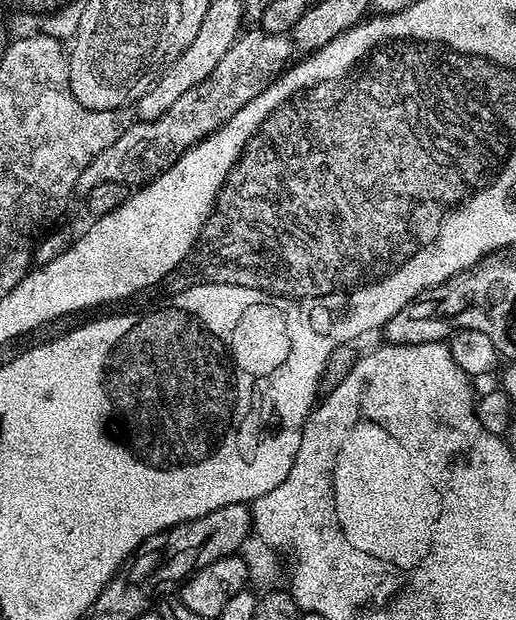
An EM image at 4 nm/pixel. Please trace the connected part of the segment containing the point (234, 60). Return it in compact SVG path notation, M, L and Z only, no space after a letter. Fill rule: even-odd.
M260 27L250 29L253 29L250 33L249 30L242 32L227 55L219 59L219 67L215 67L215 71L211 71L211 75L207 75L203 83L191 87L191 91L187 91L187 95L183 95L166 113L159 115L154 121L134 120L125 128L123 135L119 135L119 139L115 139L115 143L107 147L107 151L99 151L99 155L95 155L91 163L87 163L87 171L79 175L76 192L88 195L95 187L99 187L99 183L124 183L130 187L140 187L155 180L159 174L171 168L187 149L198 145L203 138L210 137L216 129L221 129L223 123L227 123L227 119L235 115L235 111L251 103L255 95L262 93L272 81L276 81L290 64L289 56L295 53L293 42L283 33L266 33Z

